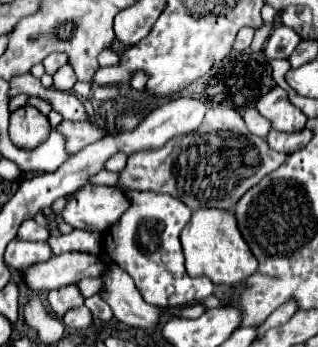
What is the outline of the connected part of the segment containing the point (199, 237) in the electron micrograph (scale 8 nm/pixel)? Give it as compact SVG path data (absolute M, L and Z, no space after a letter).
M201 208L195 210L189 224L181 232L181 246L185 254L185 268L189 276L207 276L213 284L237 286L243 284L251 274L257 272L257 258L249 250L247 242L243 240L235 214L229 210L217 208Z

